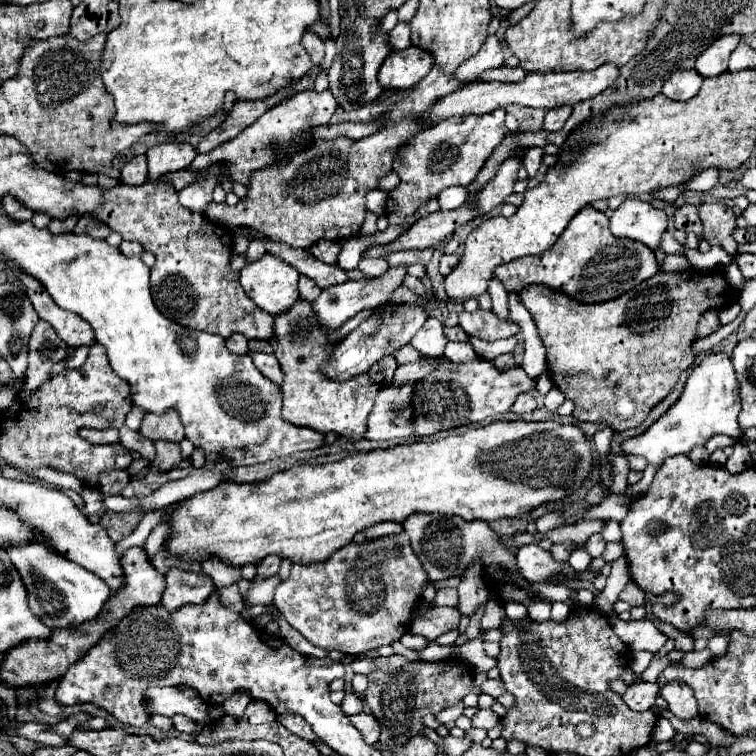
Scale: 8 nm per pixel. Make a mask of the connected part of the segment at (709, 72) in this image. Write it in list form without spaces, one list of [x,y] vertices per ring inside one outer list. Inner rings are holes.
[[[723,34],[713,44],[709,44],[699,58],[695,60],[695,72],[699,72],[703,78],[713,78],[723,72],[727,72],[727,62],[731,52],[737,48],[741,36],[735,34]]]

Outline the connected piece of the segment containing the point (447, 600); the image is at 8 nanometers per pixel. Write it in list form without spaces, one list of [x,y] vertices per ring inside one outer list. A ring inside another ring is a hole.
[[[453,588],[437,590],[435,604],[437,604],[437,606],[457,606],[457,604],[459,604],[459,594],[457,594],[457,590],[453,590]]]

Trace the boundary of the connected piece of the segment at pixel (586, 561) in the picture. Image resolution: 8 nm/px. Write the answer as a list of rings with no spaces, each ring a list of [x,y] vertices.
[[[577,548],[577,550],[571,554],[571,558],[569,558],[569,562],[573,564],[573,568],[575,568],[577,572],[587,570],[589,564],[591,564],[591,560],[593,560],[593,558],[591,558],[583,548]]]

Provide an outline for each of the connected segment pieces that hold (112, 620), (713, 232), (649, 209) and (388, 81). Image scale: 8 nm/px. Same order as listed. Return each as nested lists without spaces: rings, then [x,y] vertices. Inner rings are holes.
[[[127,548],[123,552],[123,568],[127,586],[113,594],[101,616],[97,616],[99,622],[105,620],[105,630],[113,628],[119,620],[129,616],[133,608],[161,602],[165,578],[151,566],[143,548]]]
[[[701,204],[699,218],[703,224],[703,238],[709,244],[719,244],[729,256],[733,256],[737,252],[737,242],[733,240],[737,216],[733,208],[725,204]]]
[[[627,198],[611,216],[611,232],[619,238],[631,238],[631,240],[639,240],[647,246],[651,246],[653,250],[659,248],[661,242],[661,234],[667,230],[667,214],[663,210],[657,210],[653,204],[643,202],[639,198]]]
[[[415,46],[393,50],[379,68],[377,80],[383,88],[409,90],[431,70],[431,54]]]

